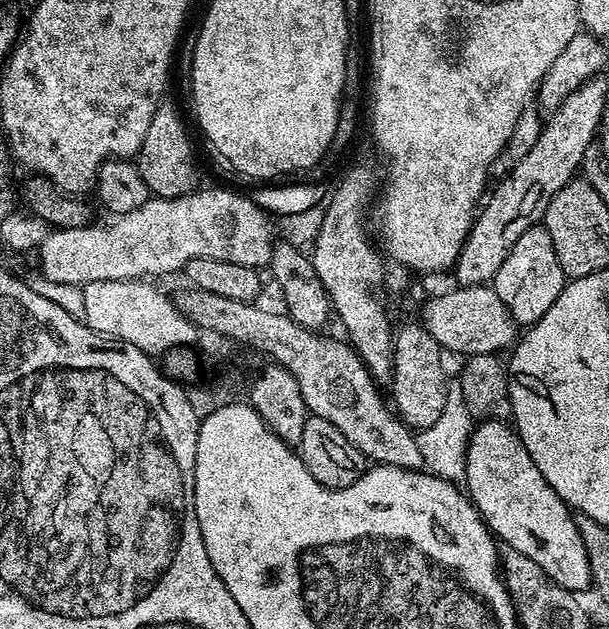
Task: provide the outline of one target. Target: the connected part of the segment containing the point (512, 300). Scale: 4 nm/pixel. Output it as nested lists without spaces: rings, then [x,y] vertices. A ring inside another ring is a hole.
[[[539,225],[528,229],[528,233],[523,233],[520,241],[512,245],[512,253],[508,253],[504,265],[500,265],[500,273],[496,273],[492,286],[515,324],[529,325],[540,321],[540,317],[552,309],[552,301],[560,297],[567,282],[564,269],[560,269],[560,261],[556,261],[556,249],[552,249],[552,236],[545,225]]]

